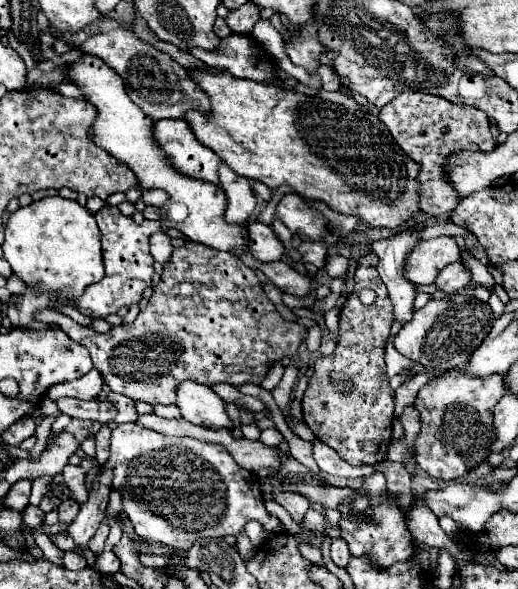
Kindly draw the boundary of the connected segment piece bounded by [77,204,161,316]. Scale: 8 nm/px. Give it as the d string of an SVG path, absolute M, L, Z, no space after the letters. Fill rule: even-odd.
M105 206L95 214L95 220L101 230L103 242L103 260L105 260L105 276L101 282L91 284L81 298L77 298L77 306L81 310L89 310L95 316L117 314L121 306L133 306L141 300L145 288L151 286L153 278L153 256L149 254L149 236L161 230L161 220L143 220L143 224L133 222L133 218L123 216L117 206Z

